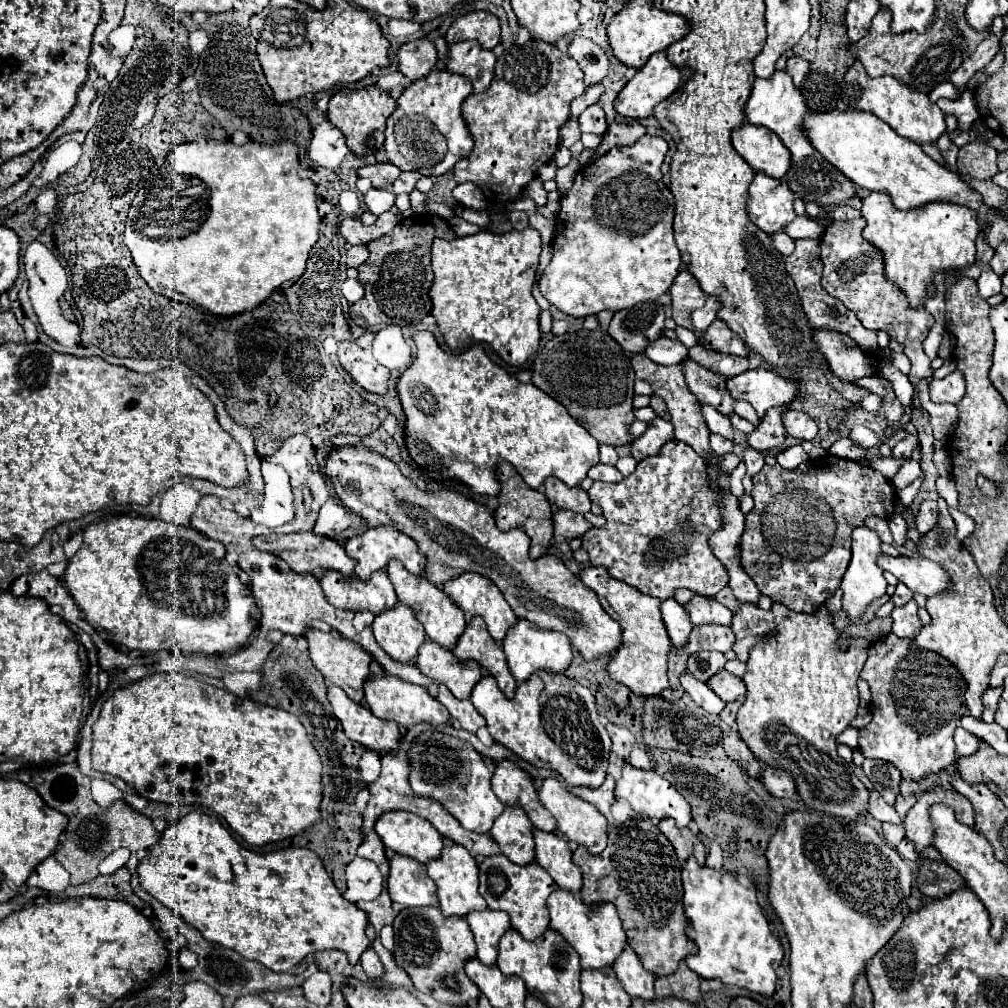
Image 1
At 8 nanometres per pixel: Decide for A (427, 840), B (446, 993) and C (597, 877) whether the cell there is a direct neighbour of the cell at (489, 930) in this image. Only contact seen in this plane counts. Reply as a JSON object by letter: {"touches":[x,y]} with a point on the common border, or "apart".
{"A":"apart","B":{"touches":[472,934]},"C":"apart"}

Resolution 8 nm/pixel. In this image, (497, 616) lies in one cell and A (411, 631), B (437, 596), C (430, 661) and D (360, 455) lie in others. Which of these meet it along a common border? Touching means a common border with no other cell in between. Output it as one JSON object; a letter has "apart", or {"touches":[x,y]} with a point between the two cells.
{"A":"apart","B":{"touches":[453,601]},"C":"apart","D":{"touches":[492,582]}}

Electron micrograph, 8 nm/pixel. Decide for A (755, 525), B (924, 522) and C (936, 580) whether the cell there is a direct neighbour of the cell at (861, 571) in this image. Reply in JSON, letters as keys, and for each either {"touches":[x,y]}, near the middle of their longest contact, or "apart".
{"A":{"touches":[850,552]},"B":"apart","C":{"touches":[877,564]}}

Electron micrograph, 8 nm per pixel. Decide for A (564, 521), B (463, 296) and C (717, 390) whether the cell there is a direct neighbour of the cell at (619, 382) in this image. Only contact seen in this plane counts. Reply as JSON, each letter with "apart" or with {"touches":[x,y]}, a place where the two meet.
{"A":"apart","B":{"touches":[536,351]},"C":"apart"}

